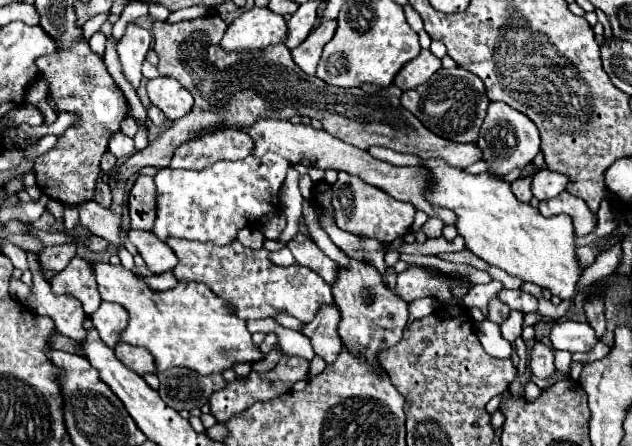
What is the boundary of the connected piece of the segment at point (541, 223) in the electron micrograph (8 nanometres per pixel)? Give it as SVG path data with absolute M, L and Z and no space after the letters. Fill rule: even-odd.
M422 160L432 182L424 196L430 204L444 206L456 214L456 230L466 240L466 248L490 266L502 268L512 276L552 290L552 294L568 300L576 294L576 282L582 274L574 256L574 232L568 216L558 214L544 218L530 204L518 204L510 192L510 184L496 174L468 174L444 160Z

